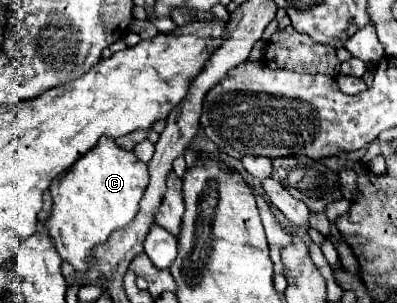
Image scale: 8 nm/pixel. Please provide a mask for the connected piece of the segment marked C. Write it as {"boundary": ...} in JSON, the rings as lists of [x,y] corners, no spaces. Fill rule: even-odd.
{"boundary":[[[100,138],[98,144],[76,160],[62,176],[52,180],[50,194],[54,210],[46,228],[58,254],[76,270],[94,268],[94,248],[104,244],[114,230],[124,228],[140,212],[140,200],[148,186],[148,168],[144,162],[128,162],[128,150],[116,146],[112,138]]]}

